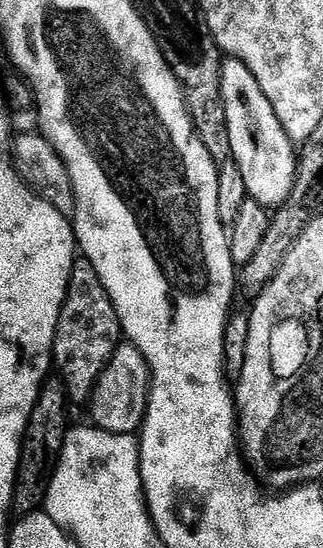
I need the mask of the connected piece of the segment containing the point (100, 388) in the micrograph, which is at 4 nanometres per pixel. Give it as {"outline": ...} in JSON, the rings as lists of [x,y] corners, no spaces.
{"outline":[[[120,344],[111,362],[103,370],[89,397],[90,419],[96,426],[109,433],[134,434],[143,424],[147,413],[149,374],[146,359],[130,344]]]}

